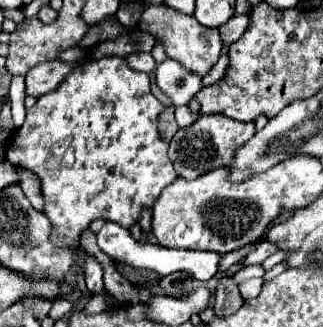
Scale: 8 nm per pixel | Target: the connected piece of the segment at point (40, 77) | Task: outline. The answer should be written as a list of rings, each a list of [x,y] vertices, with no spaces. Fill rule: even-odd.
[[[53,60],[49,64],[37,64],[31,72],[27,72],[25,82],[27,82],[27,94],[29,96],[43,96],[47,92],[57,90],[57,86],[65,80],[65,76],[75,68],[75,62],[61,62]]]

